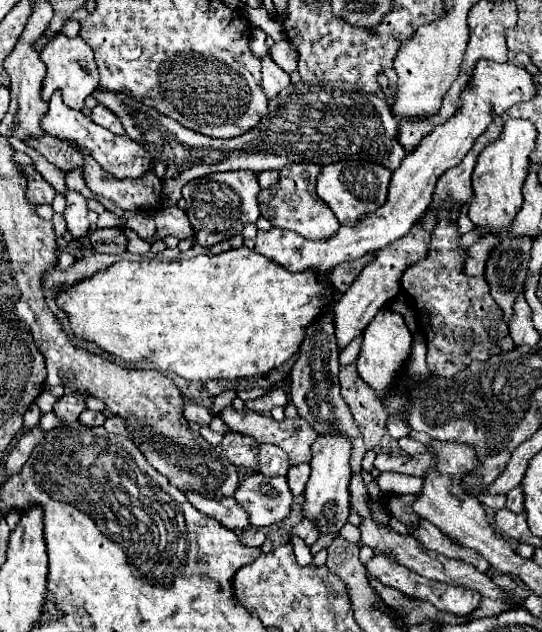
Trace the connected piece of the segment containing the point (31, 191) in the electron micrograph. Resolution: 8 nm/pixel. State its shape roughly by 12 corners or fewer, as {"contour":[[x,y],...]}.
{"contour":[[34,166],[26,174],[26,196],[38,204],[52,204],[56,190]]}

